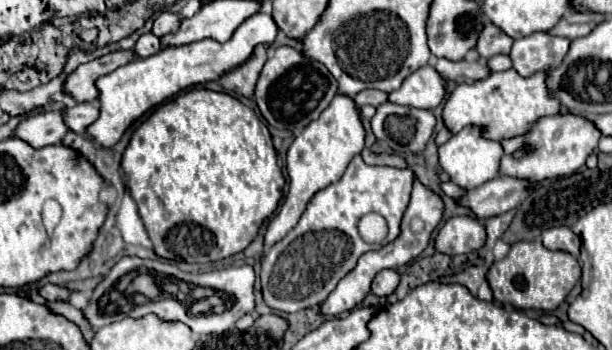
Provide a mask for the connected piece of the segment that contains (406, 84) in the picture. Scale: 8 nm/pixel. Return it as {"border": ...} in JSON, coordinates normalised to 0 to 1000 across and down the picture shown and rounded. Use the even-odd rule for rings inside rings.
{"border":[[[694,189],[668,211],[649,257],[636,263],[636,291],[708,314],[724,291],[727,269],[727,229],[714,217],[708,189]]]}

